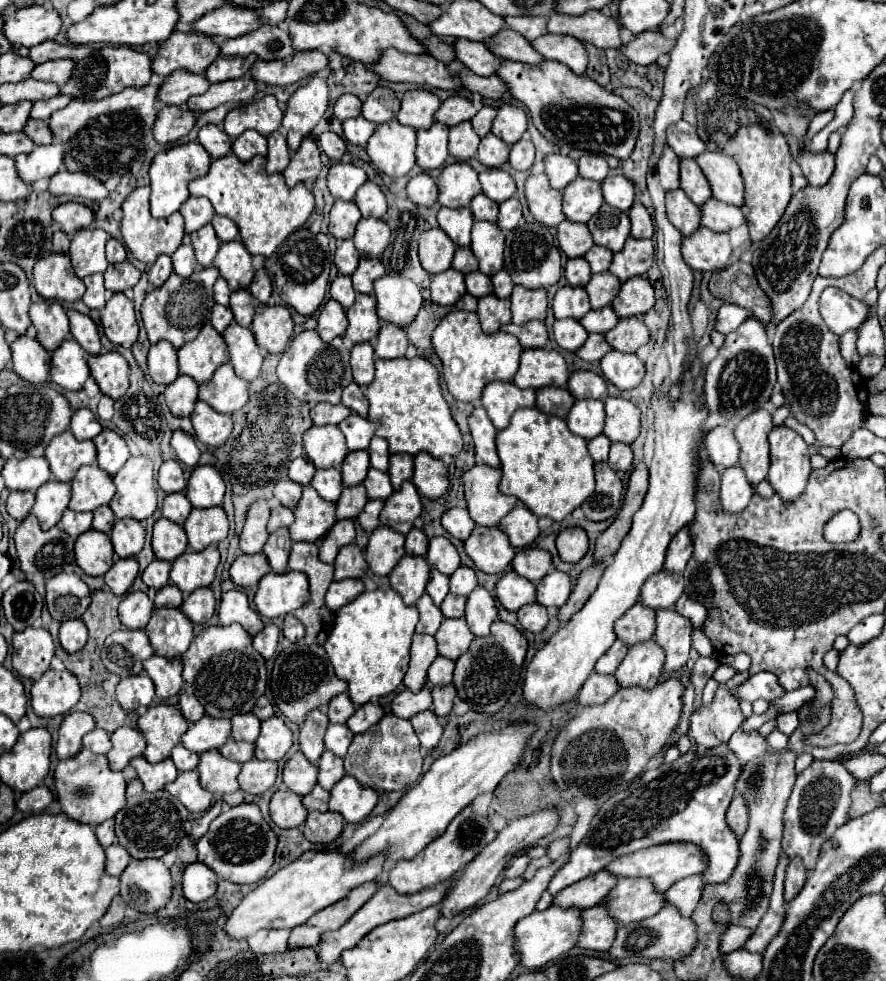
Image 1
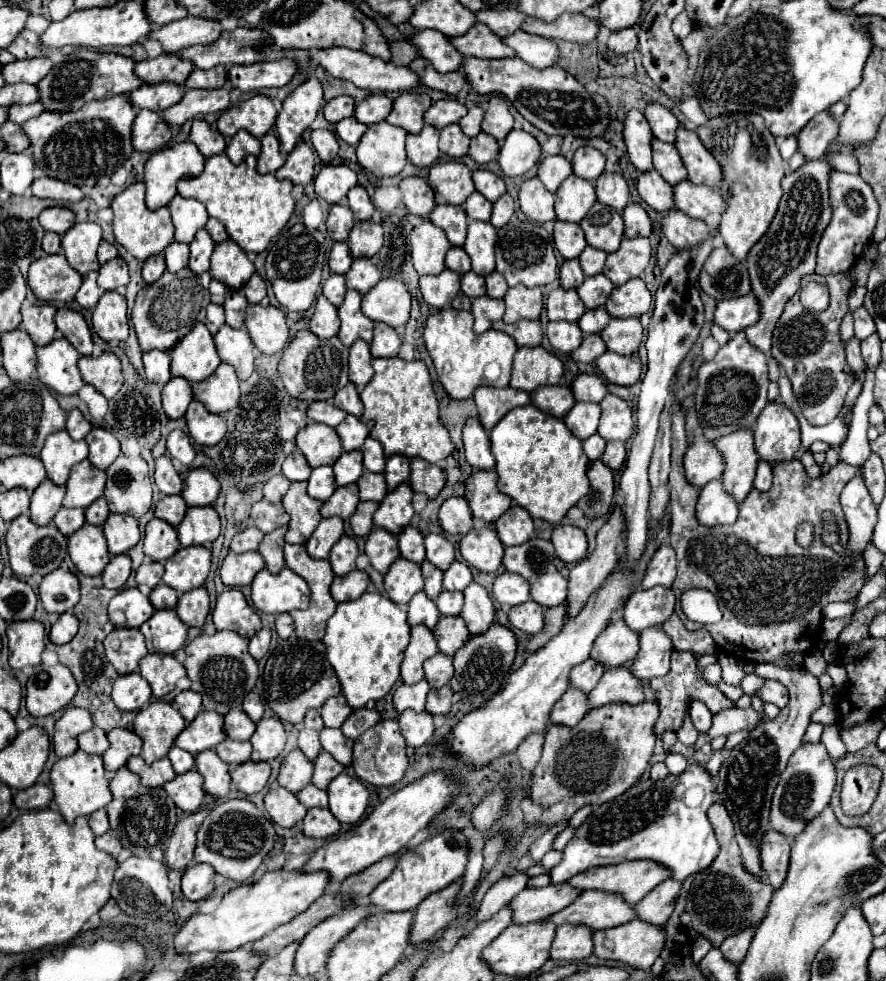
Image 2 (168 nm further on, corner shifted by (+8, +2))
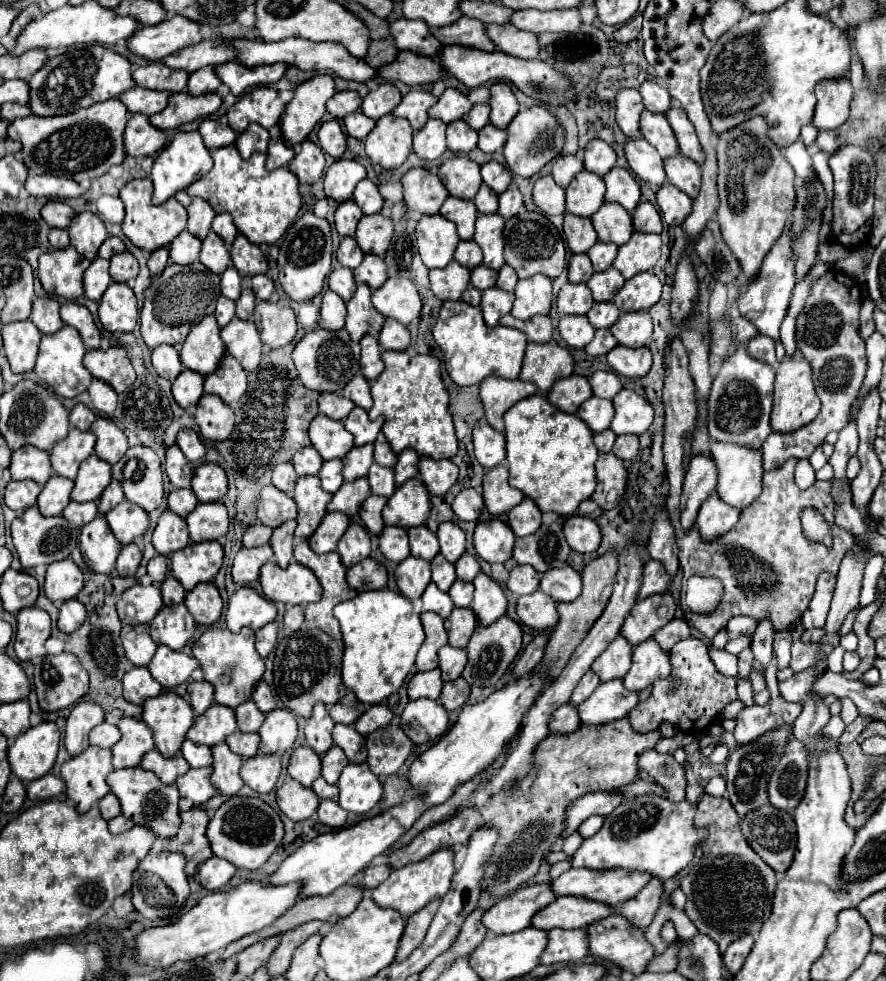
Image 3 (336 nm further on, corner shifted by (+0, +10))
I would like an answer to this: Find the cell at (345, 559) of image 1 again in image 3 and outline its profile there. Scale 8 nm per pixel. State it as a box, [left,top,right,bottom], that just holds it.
[338,522,370,568]

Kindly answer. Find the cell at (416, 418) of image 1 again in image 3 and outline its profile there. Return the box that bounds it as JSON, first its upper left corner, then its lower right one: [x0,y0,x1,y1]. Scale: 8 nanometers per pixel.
[368,350,458,460]

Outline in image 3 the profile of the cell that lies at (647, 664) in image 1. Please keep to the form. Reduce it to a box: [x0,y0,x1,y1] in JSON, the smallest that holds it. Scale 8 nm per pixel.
[578,682,638,724]

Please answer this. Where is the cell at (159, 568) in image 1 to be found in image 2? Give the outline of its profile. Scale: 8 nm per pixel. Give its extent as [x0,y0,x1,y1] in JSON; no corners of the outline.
[136,560,164,588]

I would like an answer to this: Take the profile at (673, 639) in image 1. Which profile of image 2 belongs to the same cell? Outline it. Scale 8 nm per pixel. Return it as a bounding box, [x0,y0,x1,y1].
[628,628,674,680]

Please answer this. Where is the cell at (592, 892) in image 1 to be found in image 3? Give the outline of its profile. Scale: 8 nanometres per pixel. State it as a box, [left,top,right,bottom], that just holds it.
[482,884,554,934]

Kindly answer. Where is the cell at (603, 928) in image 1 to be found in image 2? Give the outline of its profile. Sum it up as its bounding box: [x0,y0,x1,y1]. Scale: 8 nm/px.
[550,924,592,960]

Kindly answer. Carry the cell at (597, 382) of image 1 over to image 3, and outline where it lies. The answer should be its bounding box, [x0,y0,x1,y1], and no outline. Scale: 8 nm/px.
[590,370,622,398]

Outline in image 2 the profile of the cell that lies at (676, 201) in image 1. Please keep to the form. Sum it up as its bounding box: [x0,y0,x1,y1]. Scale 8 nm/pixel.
[636,170,674,214]

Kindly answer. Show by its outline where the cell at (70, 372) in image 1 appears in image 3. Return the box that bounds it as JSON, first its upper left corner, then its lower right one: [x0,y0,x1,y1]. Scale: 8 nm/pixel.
[34,326,92,398]

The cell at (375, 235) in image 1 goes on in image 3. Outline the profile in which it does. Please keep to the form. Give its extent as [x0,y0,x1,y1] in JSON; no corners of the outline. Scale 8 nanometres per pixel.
[356,214,392,256]

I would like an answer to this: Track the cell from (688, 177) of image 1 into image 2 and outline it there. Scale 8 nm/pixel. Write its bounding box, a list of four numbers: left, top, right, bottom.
[652,138,688,184]

